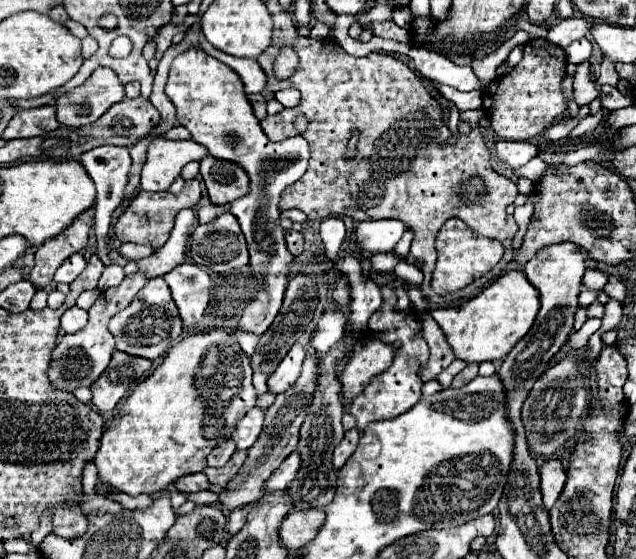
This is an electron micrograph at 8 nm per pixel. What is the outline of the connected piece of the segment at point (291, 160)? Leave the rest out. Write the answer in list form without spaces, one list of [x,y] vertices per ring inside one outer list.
[[[200,47],[180,53],[172,61],[164,91],[176,107],[178,123],[190,131],[192,139],[204,145],[208,153],[216,159],[226,159],[242,165],[250,177],[250,193],[238,201],[232,201],[230,211],[240,221],[250,251],[250,267],[254,275],[260,277],[266,291],[260,291],[244,309],[238,329],[262,335],[272,325],[274,317],[282,307],[286,275],[290,271],[288,265],[292,261],[292,255],[286,249],[284,241],[284,229],[278,221],[278,199],[284,187],[292,185],[306,173],[310,159],[308,143],[300,135],[286,139],[284,143],[268,141],[260,127],[260,121],[254,117],[240,75],[234,73],[228,65],[204,53]]]

